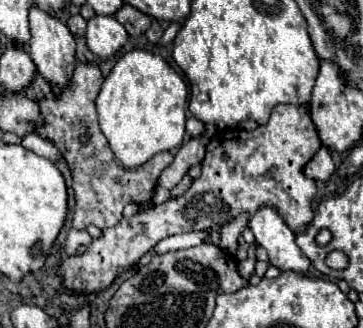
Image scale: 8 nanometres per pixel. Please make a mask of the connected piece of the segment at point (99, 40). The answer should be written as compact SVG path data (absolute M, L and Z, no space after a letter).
M93 16L89 20L85 38L87 38L87 48L93 54L101 58L109 58L125 46L129 36L123 24L119 24L113 16Z

